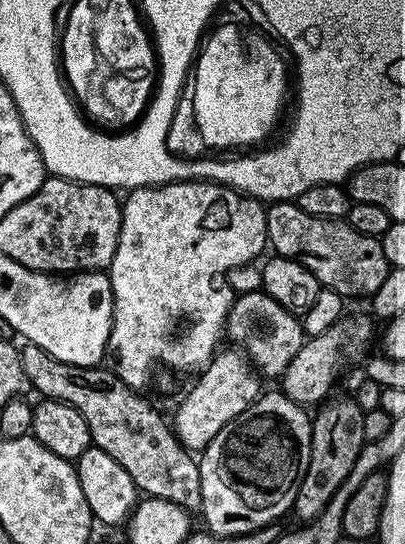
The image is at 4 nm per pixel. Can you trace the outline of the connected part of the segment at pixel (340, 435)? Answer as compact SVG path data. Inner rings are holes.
M351 398L336 399L333 403L325 402L317 415L311 416L312 440L310 441L310 457L308 467L304 471L304 478L298 485L294 515L300 521L311 521L326 509L330 497L350 477L350 465L358 461L358 453L364 448L364 434L362 433L362 417L364 412Z

